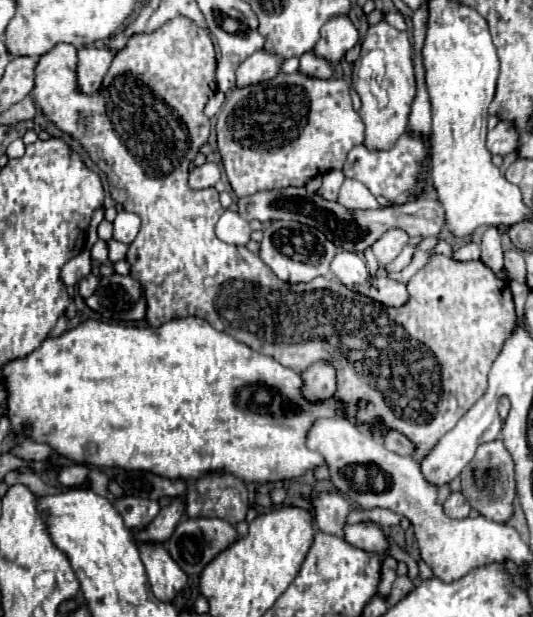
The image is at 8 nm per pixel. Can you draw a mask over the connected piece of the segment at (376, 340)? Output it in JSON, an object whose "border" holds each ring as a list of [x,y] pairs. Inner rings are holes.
{"border":[[[178,16],[150,34],[134,34],[128,38],[126,46],[116,52],[100,92],[94,96],[78,90],[76,66],[76,48],[72,44],[56,44],[38,60],[32,94],[60,132],[78,140],[86,152],[92,148],[98,152],[116,178],[112,186],[124,194],[124,208],[140,216],[142,228],[130,244],[126,260],[130,264],[130,276],[144,284],[148,302],[146,322],[150,326],[162,326],[174,318],[198,316],[216,330],[230,334],[252,350],[276,358],[282,366],[296,372],[304,372],[318,360],[328,360],[338,372],[334,398],[340,400],[344,414],[360,430],[376,428],[378,424],[374,422],[378,420],[400,430],[416,444],[416,460],[422,460],[422,456],[456,426],[470,406],[486,394],[488,372],[502,342],[514,328],[516,312],[510,286],[484,262],[458,262],[434,254],[406,284],[408,302],[400,308],[388,308],[326,276],[306,284],[282,282],[258,254],[248,252],[246,246],[228,246],[216,238],[214,226],[224,212],[216,188],[194,190],[188,186],[188,166],[210,134],[210,118],[204,116],[204,106],[216,92],[216,58],[206,30],[196,26],[190,18]],[[360,400],[366,402],[364,410],[358,408]]]}

